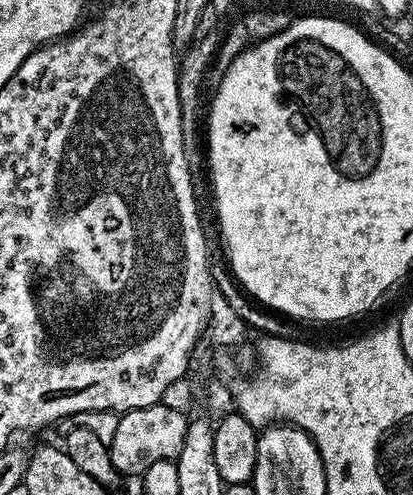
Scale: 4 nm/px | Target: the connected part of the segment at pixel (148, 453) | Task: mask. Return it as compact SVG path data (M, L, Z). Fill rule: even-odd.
M163 404L127 410L119 417L116 424L116 436L110 441L112 464L119 475L135 474L141 476L152 464L160 460L177 459L180 448L184 448L184 432L186 431L187 415L175 408Z

